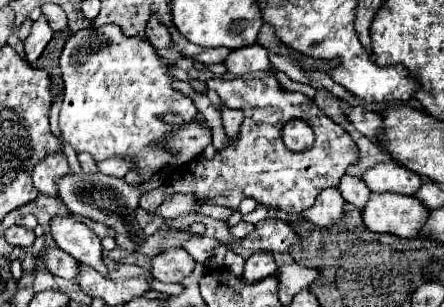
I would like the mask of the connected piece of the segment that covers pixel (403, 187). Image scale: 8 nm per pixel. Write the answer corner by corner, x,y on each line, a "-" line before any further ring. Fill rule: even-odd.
375,164
361,178
371,192
397,192
413,196
419,190
421,176
399,164

